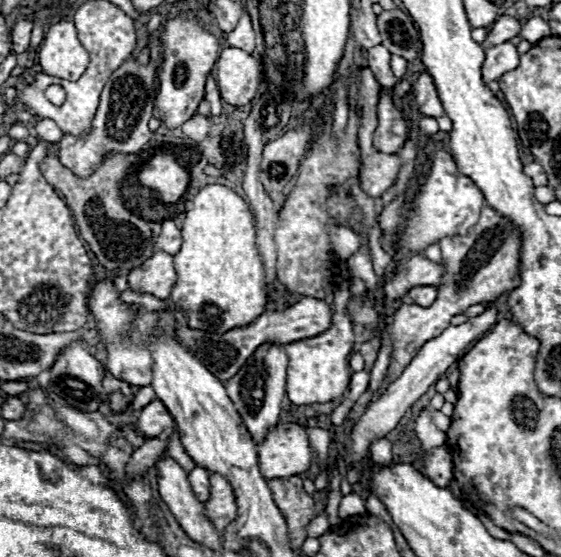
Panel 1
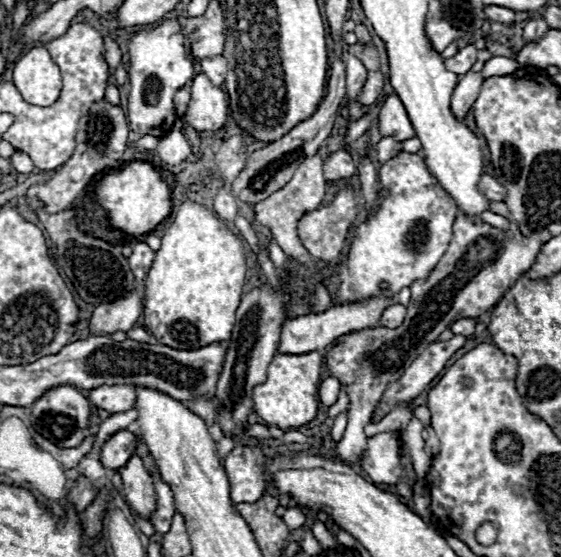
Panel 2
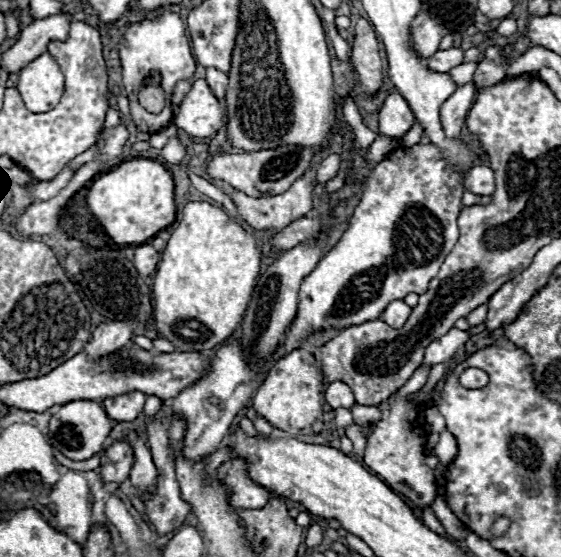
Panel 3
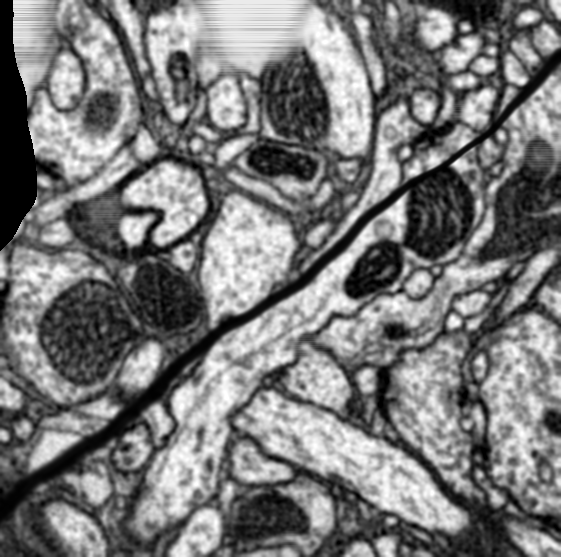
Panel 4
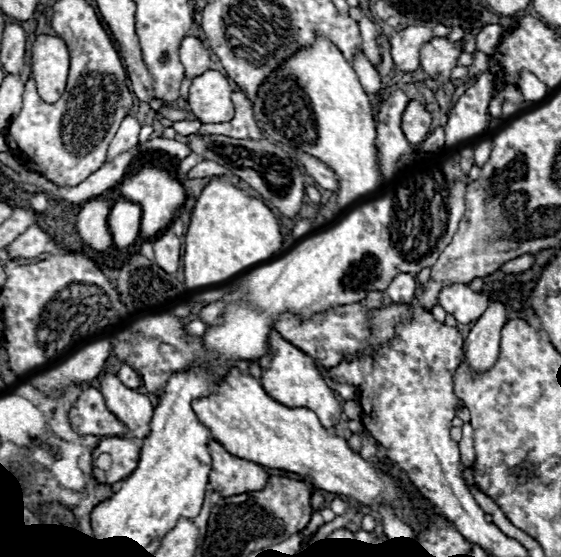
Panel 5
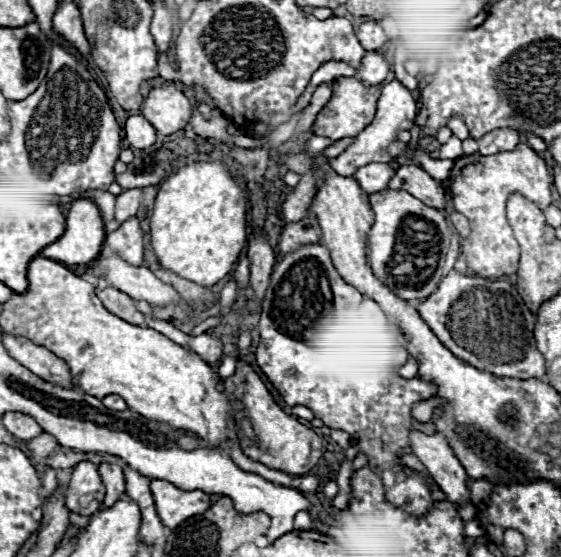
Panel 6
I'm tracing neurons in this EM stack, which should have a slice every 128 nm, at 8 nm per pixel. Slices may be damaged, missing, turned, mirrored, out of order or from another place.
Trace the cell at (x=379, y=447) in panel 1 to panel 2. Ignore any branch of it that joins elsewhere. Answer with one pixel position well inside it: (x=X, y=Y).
(x=552, y=186)

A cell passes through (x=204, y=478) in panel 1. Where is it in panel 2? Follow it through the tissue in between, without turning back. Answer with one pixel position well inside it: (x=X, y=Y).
(x=161, y=518)

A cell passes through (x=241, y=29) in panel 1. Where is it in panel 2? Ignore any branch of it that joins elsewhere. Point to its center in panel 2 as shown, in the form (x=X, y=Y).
(x=216, y=69)

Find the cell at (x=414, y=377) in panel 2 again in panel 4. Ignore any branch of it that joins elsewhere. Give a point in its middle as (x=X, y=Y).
(x=472, y=304)

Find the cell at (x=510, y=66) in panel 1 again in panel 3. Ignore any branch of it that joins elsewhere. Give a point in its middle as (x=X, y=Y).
(x=453, y=113)

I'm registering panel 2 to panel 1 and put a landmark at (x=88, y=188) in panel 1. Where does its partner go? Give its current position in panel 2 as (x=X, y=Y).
(x=63, y=213)

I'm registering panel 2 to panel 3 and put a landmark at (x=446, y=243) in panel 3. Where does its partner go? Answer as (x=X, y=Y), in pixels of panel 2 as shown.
(x=439, y=246)

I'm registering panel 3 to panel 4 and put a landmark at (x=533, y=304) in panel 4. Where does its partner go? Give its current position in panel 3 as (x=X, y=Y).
(x=507, y=339)

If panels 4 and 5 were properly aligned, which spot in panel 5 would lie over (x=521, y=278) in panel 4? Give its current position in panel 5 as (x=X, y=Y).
(x=507, y=283)

